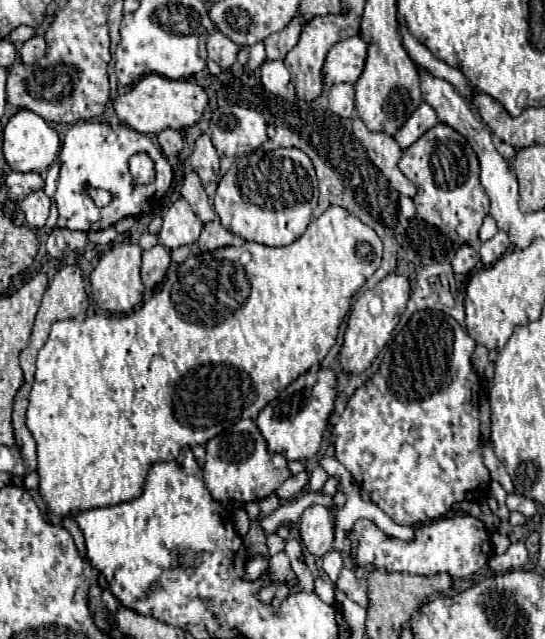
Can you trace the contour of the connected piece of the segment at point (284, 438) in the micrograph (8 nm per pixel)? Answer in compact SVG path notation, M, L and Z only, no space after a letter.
M312 367L290 383L274 401L270 401L258 415L256 425L262 431L270 451L278 451L288 461L306 461L316 457L322 435L328 427L328 419L334 411L336 401L336 373L326 367Z

